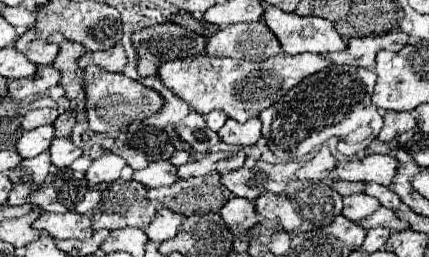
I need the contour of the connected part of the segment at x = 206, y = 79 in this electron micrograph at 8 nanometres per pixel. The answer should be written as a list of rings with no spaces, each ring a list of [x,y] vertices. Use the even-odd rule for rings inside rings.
[[[279,53],[267,61],[239,61],[239,59],[217,59],[217,57],[193,57],[193,59],[175,59],[159,65],[161,81],[181,99],[185,99],[197,113],[207,115],[215,109],[227,113],[227,117],[245,123],[251,117],[279,101],[291,87],[295,87],[305,77],[323,71],[331,61],[317,53],[299,53],[285,55]]]

